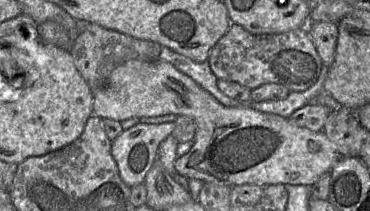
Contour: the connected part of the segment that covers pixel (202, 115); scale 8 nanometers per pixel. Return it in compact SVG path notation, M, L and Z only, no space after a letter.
M164 59L156 61L128 60L117 66L109 75L105 85L94 91L93 114L103 118L123 121L132 117L152 117L166 114L183 115L192 118L196 134L190 150L177 157L174 162L176 173L195 178L204 183L227 185L242 184L295 184L313 185L319 178L330 173L341 157L336 145L323 131L312 131L292 123L280 115L255 110L249 104L236 107L222 105L211 93L200 87L192 78L177 70Z

